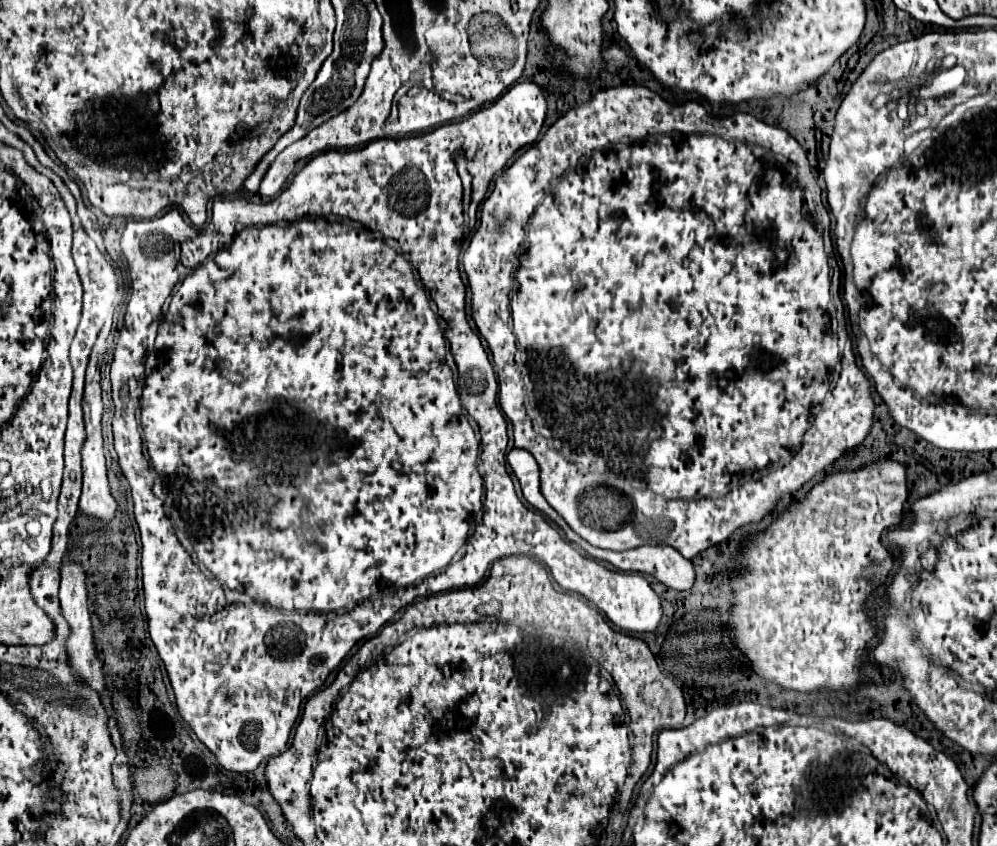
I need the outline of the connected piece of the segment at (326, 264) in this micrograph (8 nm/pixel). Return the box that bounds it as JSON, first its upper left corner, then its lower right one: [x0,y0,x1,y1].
[110,81,662,773]

